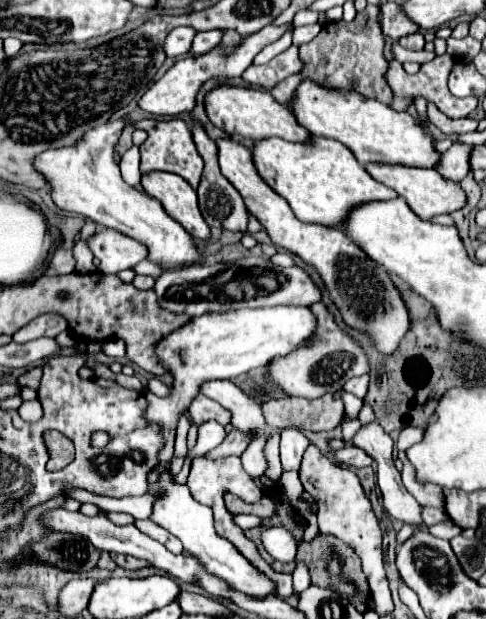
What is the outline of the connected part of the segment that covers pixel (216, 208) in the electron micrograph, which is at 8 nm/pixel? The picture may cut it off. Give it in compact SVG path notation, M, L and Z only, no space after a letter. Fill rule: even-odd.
M193 120L193 140L195 140L195 146L199 150L199 154L203 156L205 160L205 170L203 170L203 176L201 176L201 184L197 188L197 196L199 196L199 208L201 208L201 214L205 218L205 222L211 226L211 228L223 228L223 230L233 230L233 232L243 232L247 230L247 210L245 210L245 204L243 204L243 198L241 194L235 190L235 186L231 186L227 182L227 178L223 178L221 170L219 170L219 164L217 164L217 146L215 146L215 140L211 140L203 128L203 124L199 120Z

